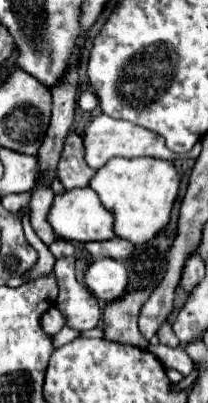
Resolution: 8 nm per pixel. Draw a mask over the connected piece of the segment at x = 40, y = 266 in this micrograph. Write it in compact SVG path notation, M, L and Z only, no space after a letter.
M23 207L21 211L19 211L19 215L21 215L21 223L23 223L23 229L25 229L25 237L27 237L27 241L37 249L37 253L39 253L39 261L37 261L37 265L31 269L31 271L27 271L26 275L28 275L29 280L35 280L35 277L41 277L41 275L49 275L51 273L51 269L53 269L53 265L55 265L55 257L51 255L51 251L45 247L45 243L35 235L35 231L31 229L31 223L29 223L29 207Z

